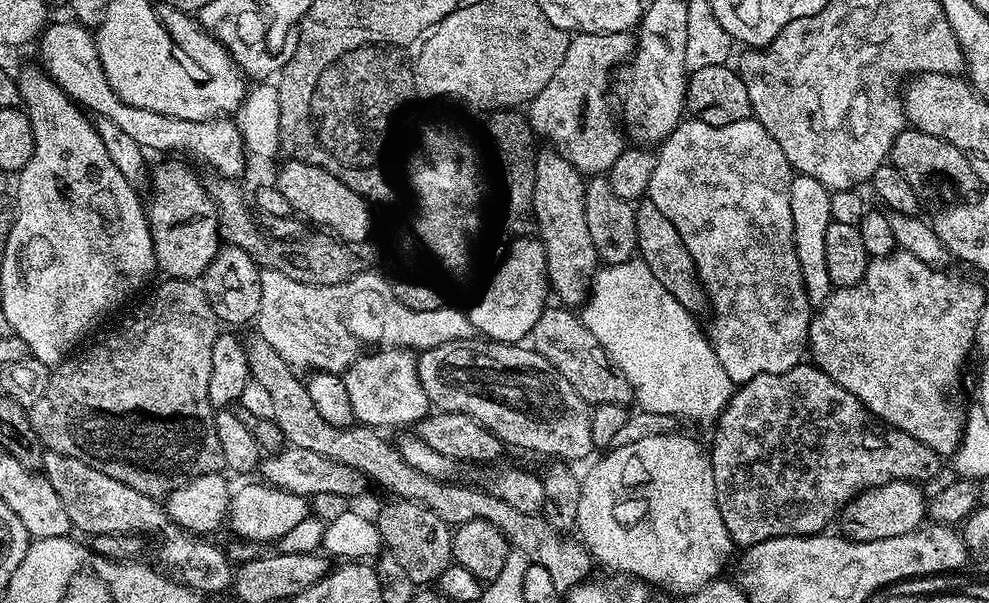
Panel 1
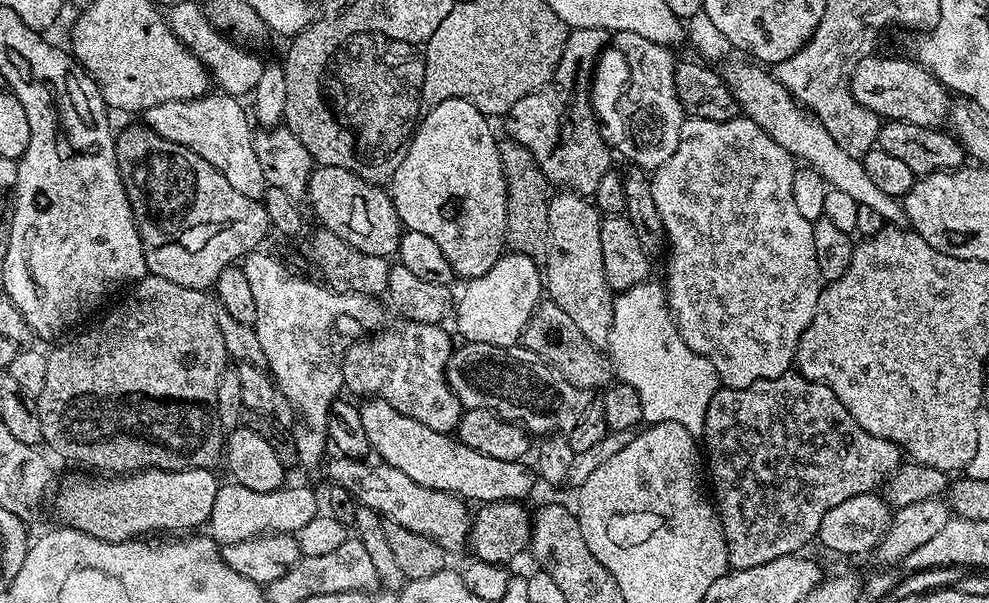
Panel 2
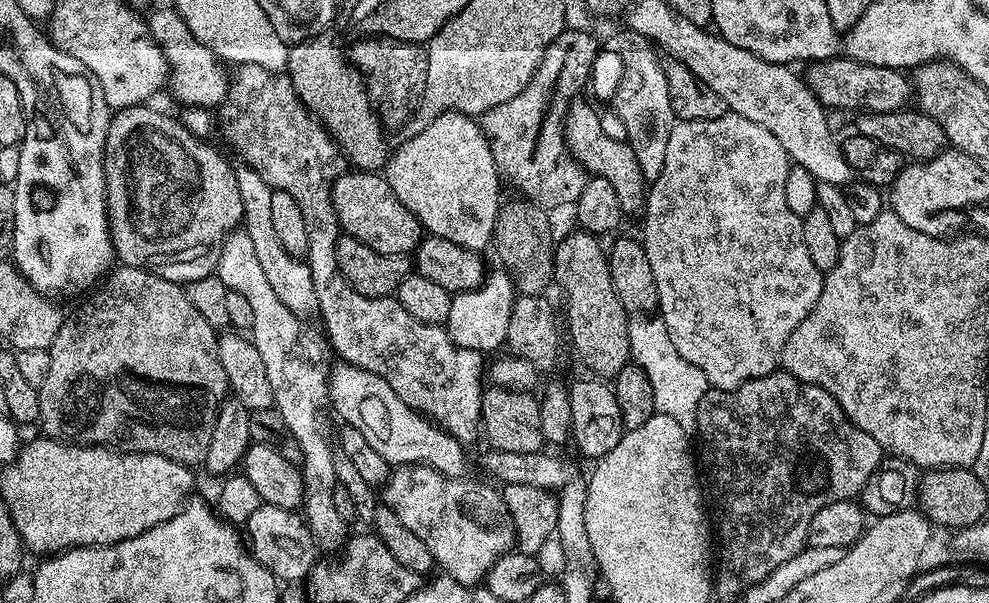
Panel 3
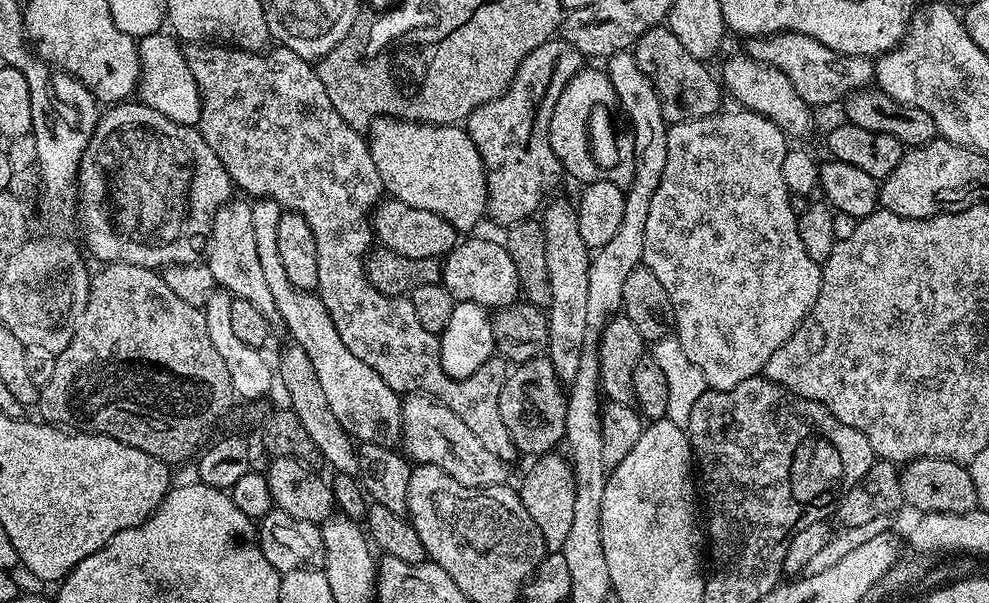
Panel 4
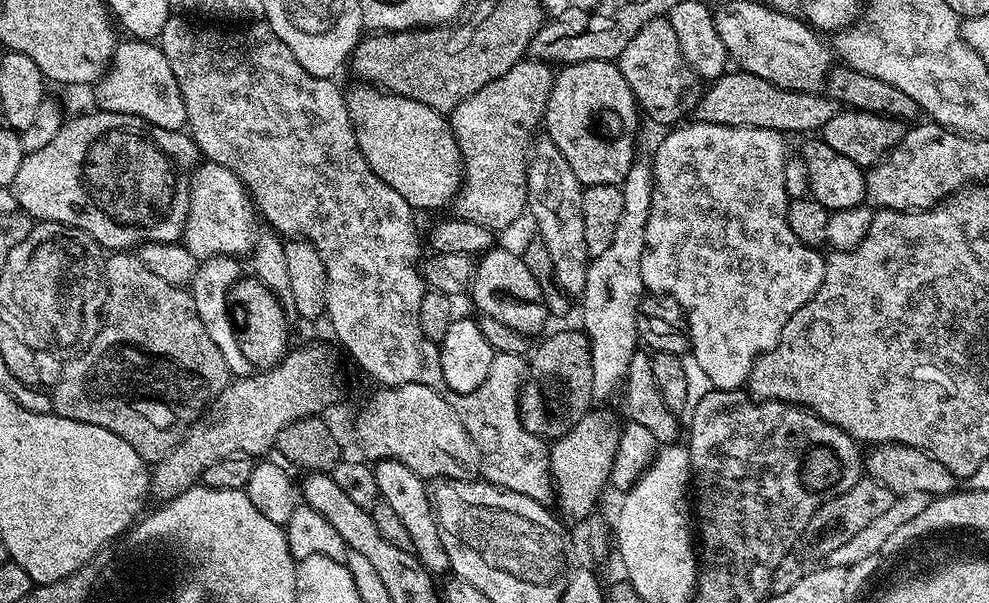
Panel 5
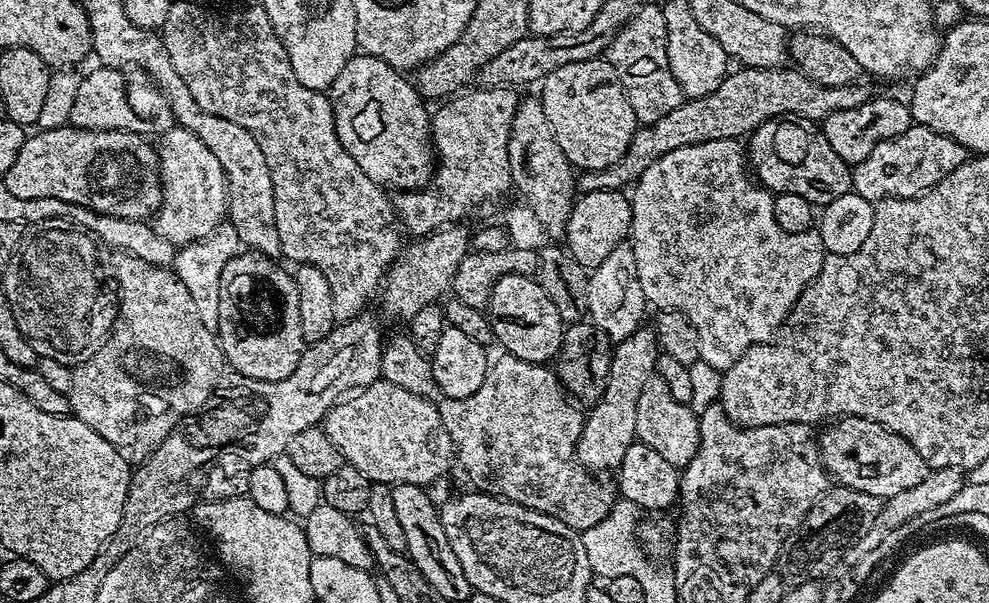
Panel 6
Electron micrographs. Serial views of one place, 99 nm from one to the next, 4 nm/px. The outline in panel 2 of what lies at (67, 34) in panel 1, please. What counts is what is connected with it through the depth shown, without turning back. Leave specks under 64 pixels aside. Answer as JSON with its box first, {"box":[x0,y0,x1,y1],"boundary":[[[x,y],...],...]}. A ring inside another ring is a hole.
{"box":[142,94,269,200],"boundary":[[[205,94],[193,100],[171,100],[158,102],[158,106],[150,106],[142,113],[143,123],[155,130],[162,138],[170,142],[178,142],[178,146],[186,146],[186,150],[194,150],[194,154],[202,154],[238,194],[246,194],[246,198],[260,200],[264,189],[269,187],[262,174],[262,162],[258,162],[258,154],[254,154],[254,128],[250,116],[244,113],[239,99],[227,94]]]}

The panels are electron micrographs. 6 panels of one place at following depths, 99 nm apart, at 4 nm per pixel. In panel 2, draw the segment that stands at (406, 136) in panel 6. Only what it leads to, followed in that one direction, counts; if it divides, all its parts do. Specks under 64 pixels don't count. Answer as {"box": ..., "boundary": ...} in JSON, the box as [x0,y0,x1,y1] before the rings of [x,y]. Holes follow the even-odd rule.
{"box":[390,96,508,278],"boundary":[[[451,96],[446,102],[438,102],[438,106],[434,106],[426,114],[426,118],[416,127],[416,133],[412,135],[411,142],[408,143],[406,154],[402,158],[402,162],[395,168],[390,181],[390,195],[394,206],[398,210],[398,218],[407,231],[418,231],[426,234],[438,244],[442,254],[449,260],[453,273],[457,277],[471,278],[473,276],[481,276],[486,274],[486,270],[490,270],[490,266],[494,266],[494,262],[498,262],[498,258],[505,251],[506,245],[506,186],[508,179],[504,176],[504,167],[500,161],[500,145],[498,136],[492,133],[489,117],[483,116],[478,110],[478,106],[474,106],[470,102],[466,102],[462,98],[454,98]]]}

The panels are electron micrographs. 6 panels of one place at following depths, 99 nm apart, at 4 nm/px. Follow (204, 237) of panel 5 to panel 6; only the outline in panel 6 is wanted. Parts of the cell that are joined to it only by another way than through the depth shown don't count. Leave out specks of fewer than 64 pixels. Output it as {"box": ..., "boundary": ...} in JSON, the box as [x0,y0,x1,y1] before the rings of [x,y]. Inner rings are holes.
{"box":[154,126,228,246],"boundary":[[[173,126],[159,137],[160,182],[162,195],[160,208],[154,217],[154,227],[162,238],[183,246],[197,238],[215,233],[228,211],[228,179],[214,154],[190,130]]]}

